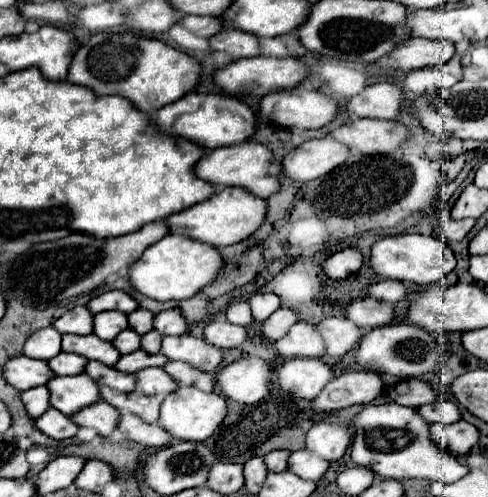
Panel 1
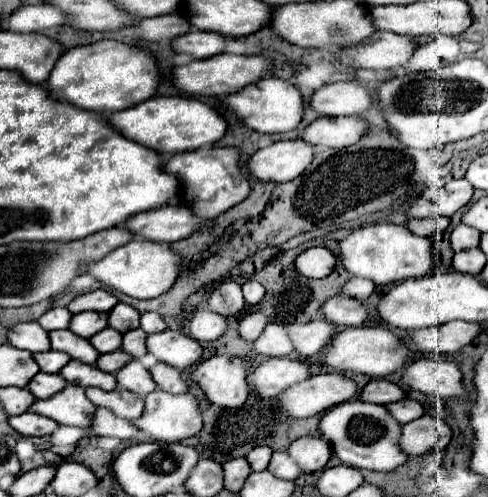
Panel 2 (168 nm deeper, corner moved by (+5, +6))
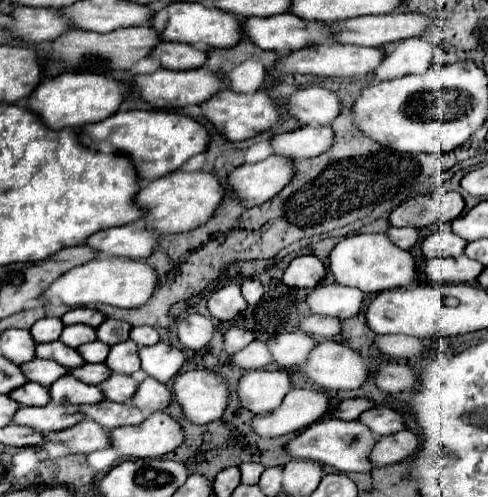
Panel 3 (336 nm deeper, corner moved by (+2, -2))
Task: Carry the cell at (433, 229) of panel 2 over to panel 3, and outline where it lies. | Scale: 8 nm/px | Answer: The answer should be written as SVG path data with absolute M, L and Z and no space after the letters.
M390 228L388 230L388 236L390 240L400 246L402 250L412 250L418 242L420 242L420 236L418 236L418 228Z

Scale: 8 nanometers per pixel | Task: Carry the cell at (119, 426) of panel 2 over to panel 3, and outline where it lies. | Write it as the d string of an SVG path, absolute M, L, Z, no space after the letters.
M82 420L74 428L56 434L46 434L46 440L50 440L50 436L56 436L60 442L64 442L74 454L90 454L92 450L112 446L110 432L94 420Z

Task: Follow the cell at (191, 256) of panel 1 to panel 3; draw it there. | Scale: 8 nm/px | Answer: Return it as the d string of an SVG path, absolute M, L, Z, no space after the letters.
M104 256L92 260L84 266L72 268L70 272L62 274L50 288L44 292L44 300L58 296L66 306L98 306L98 304L112 304L118 308L138 308L144 306L158 284L156 270L146 264L144 260L130 260L118 256Z

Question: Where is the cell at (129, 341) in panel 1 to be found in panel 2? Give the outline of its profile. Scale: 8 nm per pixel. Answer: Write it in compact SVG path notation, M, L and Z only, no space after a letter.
M105 328L103 332L97 332L95 336L91 336L89 342L93 344L93 348L97 348L99 354L115 352L121 348L121 334L115 332L113 328Z

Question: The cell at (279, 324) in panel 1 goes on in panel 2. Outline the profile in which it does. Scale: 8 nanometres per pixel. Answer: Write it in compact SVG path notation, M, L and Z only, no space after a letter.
M253 312L253 314L249 314L249 316L245 316L241 322L239 322L239 328L237 328L237 332L239 332L239 336L243 338L243 340L255 340L261 332L263 332L263 328L267 326L267 316L263 316L261 312Z

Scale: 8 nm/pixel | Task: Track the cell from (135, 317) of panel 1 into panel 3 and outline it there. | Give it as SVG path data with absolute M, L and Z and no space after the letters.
M108 318L108 320L102 322L102 326L96 328L98 340L100 342L106 342L110 346L120 344L120 342L126 342L130 338L130 330L132 330L132 326L128 322L116 320L116 318Z

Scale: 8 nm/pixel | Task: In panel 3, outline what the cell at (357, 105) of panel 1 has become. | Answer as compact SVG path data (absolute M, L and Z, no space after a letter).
M320 86L302 88L288 98L290 114L304 126L330 124L342 108L342 98Z

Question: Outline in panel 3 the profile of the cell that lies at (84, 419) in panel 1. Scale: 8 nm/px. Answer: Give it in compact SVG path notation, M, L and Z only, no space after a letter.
M50 402L40 408L20 408L14 414L14 424L30 426L38 432L60 432L66 428L72 428L74 424L82 422L86 416L78 410L78 406L72 404L56 404Z

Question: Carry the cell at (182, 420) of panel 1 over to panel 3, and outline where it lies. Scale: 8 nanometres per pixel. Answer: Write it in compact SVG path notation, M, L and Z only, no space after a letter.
M160 410L138 426L110 430L110 438L122 458L160 458L176 450L186 440L186 432L174 416Z

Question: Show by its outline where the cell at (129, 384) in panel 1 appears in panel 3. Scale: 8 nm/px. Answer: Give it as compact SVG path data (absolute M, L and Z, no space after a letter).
M66 374L62 378L58 378L50 388L50 396L52 402L60 402L60 404L96 404L104 400L104 392L100 386L94 384L86 384L78 378L74 378L72 374Z

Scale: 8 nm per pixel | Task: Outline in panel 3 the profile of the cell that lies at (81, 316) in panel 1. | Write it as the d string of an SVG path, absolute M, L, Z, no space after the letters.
M42 318L30 328L30 334L34 336L36 342L54 342L60 338L62 330L64 324L60 318Z

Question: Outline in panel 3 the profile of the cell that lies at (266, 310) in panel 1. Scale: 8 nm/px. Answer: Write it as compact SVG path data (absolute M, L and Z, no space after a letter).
M246 280L242 284L242 296L246 298L246 302L250 306L256 306L260 302L262 294L264 294L264 290L262 290L262 284L258 280Z

